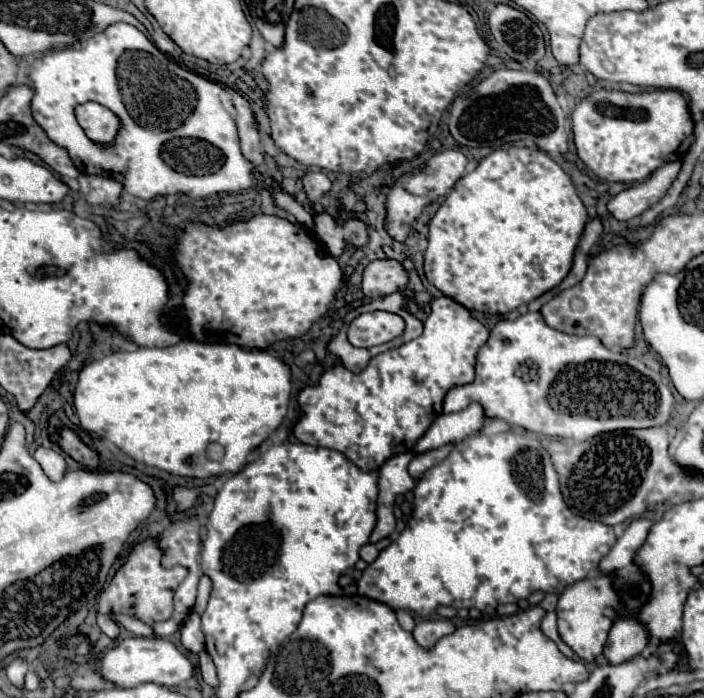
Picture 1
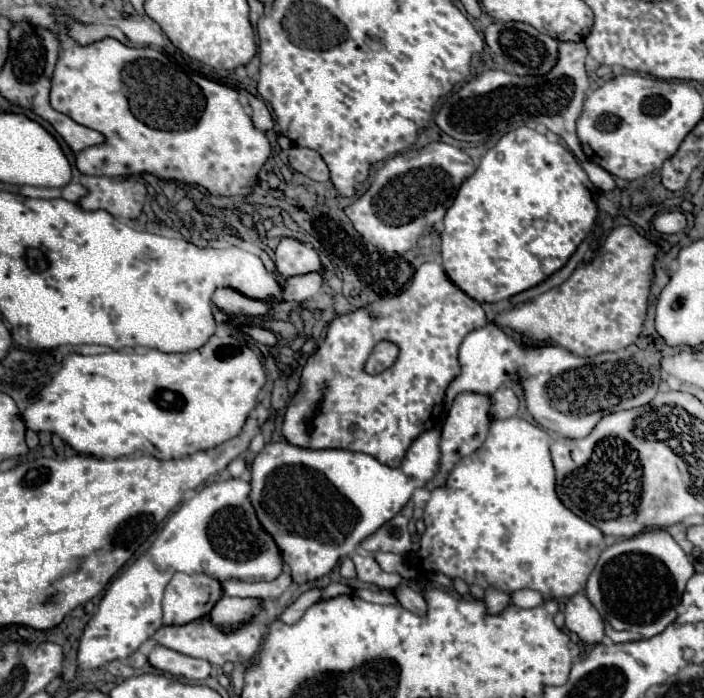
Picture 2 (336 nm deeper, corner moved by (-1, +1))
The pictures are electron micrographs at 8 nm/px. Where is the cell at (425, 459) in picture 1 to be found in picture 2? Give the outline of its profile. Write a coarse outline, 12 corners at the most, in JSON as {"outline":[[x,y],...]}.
{"outline":[[459,393],[441,433],[443,487],[459,459],[489,433],[491,397]]}

